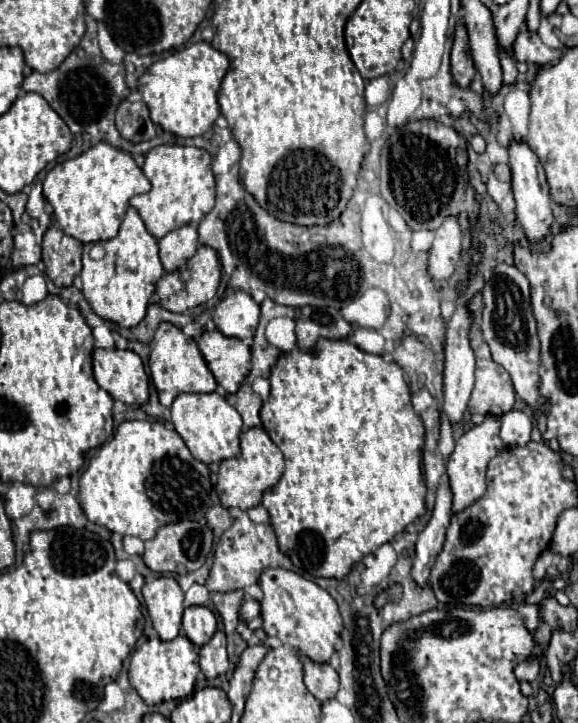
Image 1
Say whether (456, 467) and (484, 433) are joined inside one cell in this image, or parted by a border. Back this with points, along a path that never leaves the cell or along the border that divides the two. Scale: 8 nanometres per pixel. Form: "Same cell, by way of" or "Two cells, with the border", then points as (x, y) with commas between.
Same cell, by way of (459, 460)

